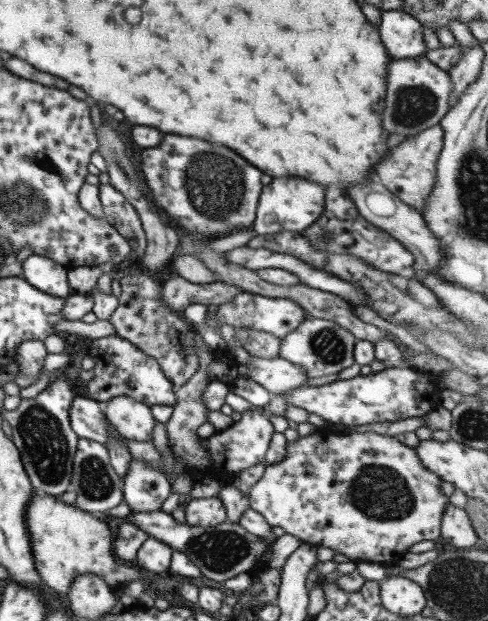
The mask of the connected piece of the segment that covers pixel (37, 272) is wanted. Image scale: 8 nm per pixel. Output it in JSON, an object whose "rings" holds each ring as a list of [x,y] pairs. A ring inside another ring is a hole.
{"rings":[[[36,254],[30,255],[22,264],[24,278],[34,288],[60,298],[67,298],[74,293],[68,282],[68,271],[68,268],[51,258]]]}

